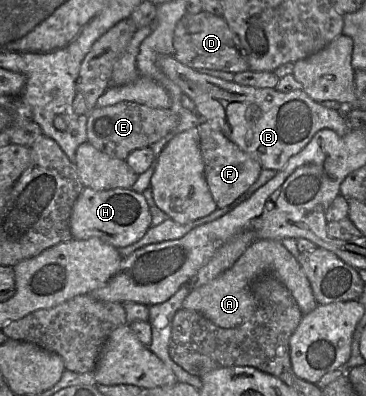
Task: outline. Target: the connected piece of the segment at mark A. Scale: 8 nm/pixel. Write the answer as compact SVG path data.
M258 239L217 278L203 286L192 288L185 297L182 308L202 314L219 327L240 326L251 318L256 308L251 284L264 275L272 275L286 286L303 315L310 313L318 306L310 282L297 258L281 244L280 240Z

